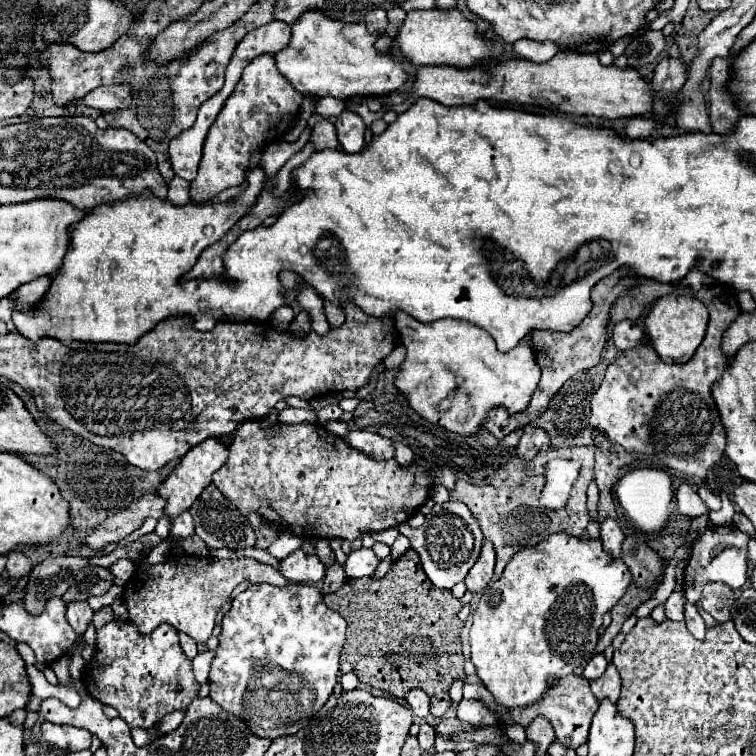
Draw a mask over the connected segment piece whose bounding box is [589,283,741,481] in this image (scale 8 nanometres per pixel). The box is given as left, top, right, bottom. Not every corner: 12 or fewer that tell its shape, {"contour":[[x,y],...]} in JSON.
{"contour":[[735,291],[695,297],[707,335],[687,363],[647,345],[607,367],[589,425],[687,479],[727,435],[711,387]]}

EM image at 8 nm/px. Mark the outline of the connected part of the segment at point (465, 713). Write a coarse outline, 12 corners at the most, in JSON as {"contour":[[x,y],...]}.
{"contour":[[481,701],[459,703],[457,719],[489,727],[495,715]]}

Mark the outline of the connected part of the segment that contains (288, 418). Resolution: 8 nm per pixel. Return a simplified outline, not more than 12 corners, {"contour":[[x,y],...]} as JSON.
{"contour":[[283,409],[279,423],[319,423],[313,409]]}

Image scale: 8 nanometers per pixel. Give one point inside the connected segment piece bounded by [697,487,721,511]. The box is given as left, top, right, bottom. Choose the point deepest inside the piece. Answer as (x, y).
(712, 501)

